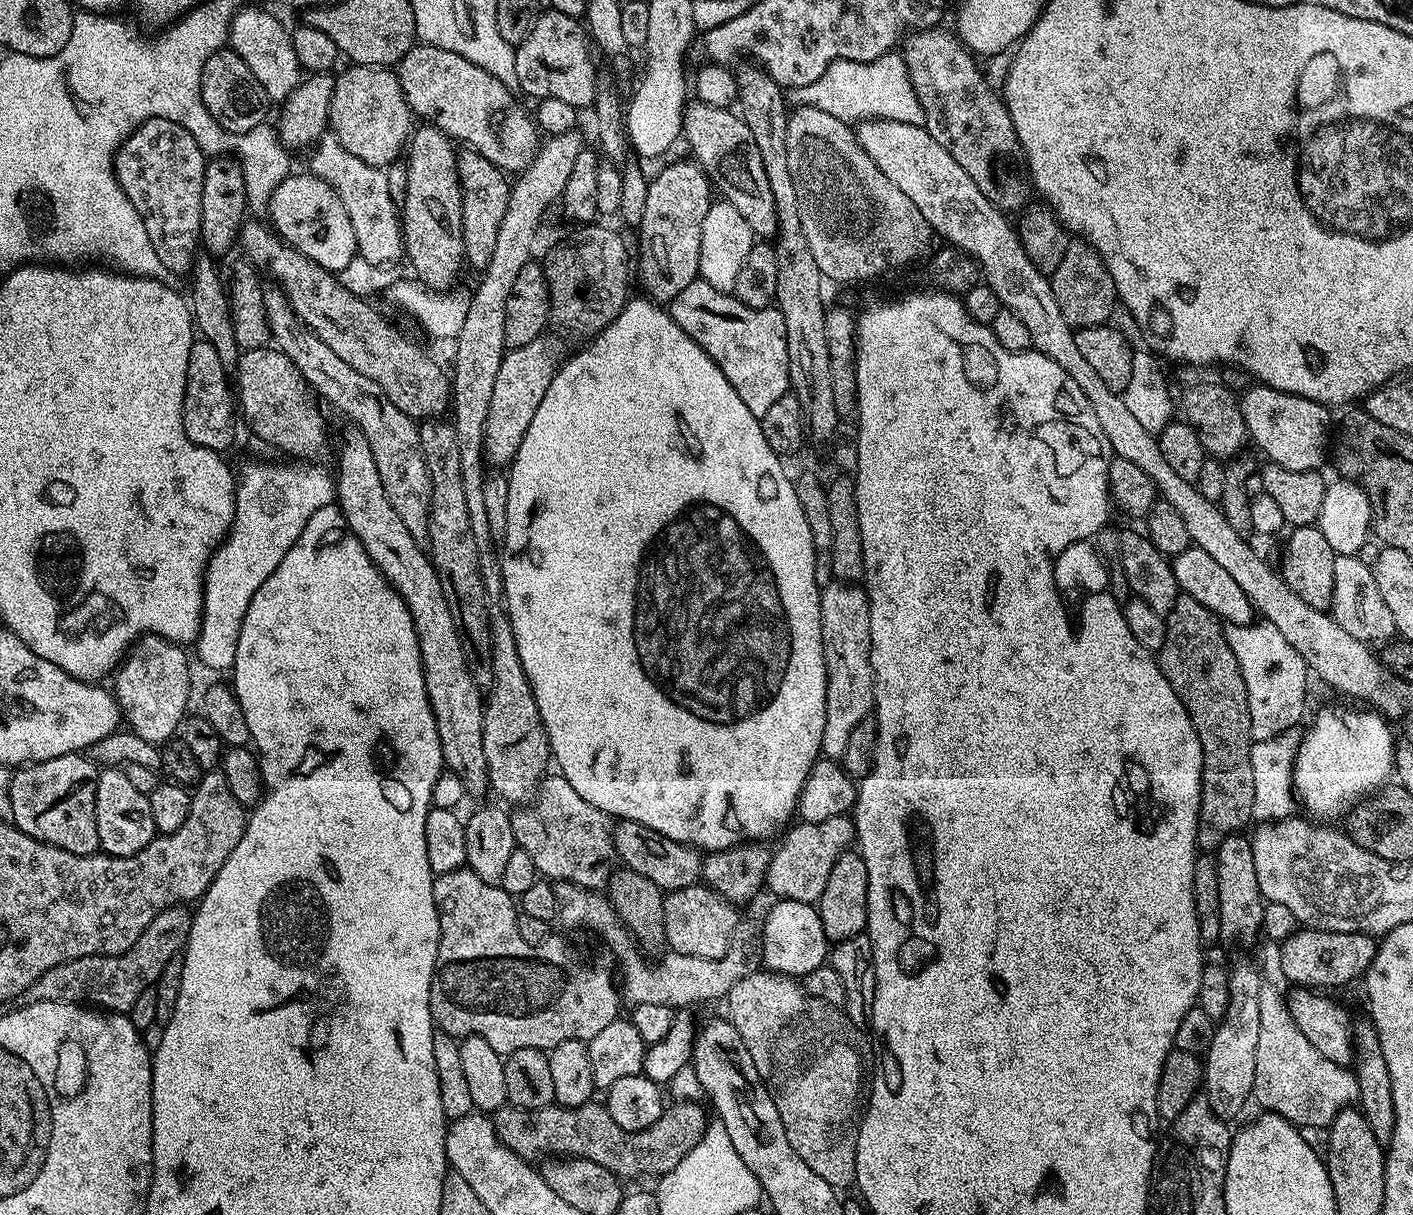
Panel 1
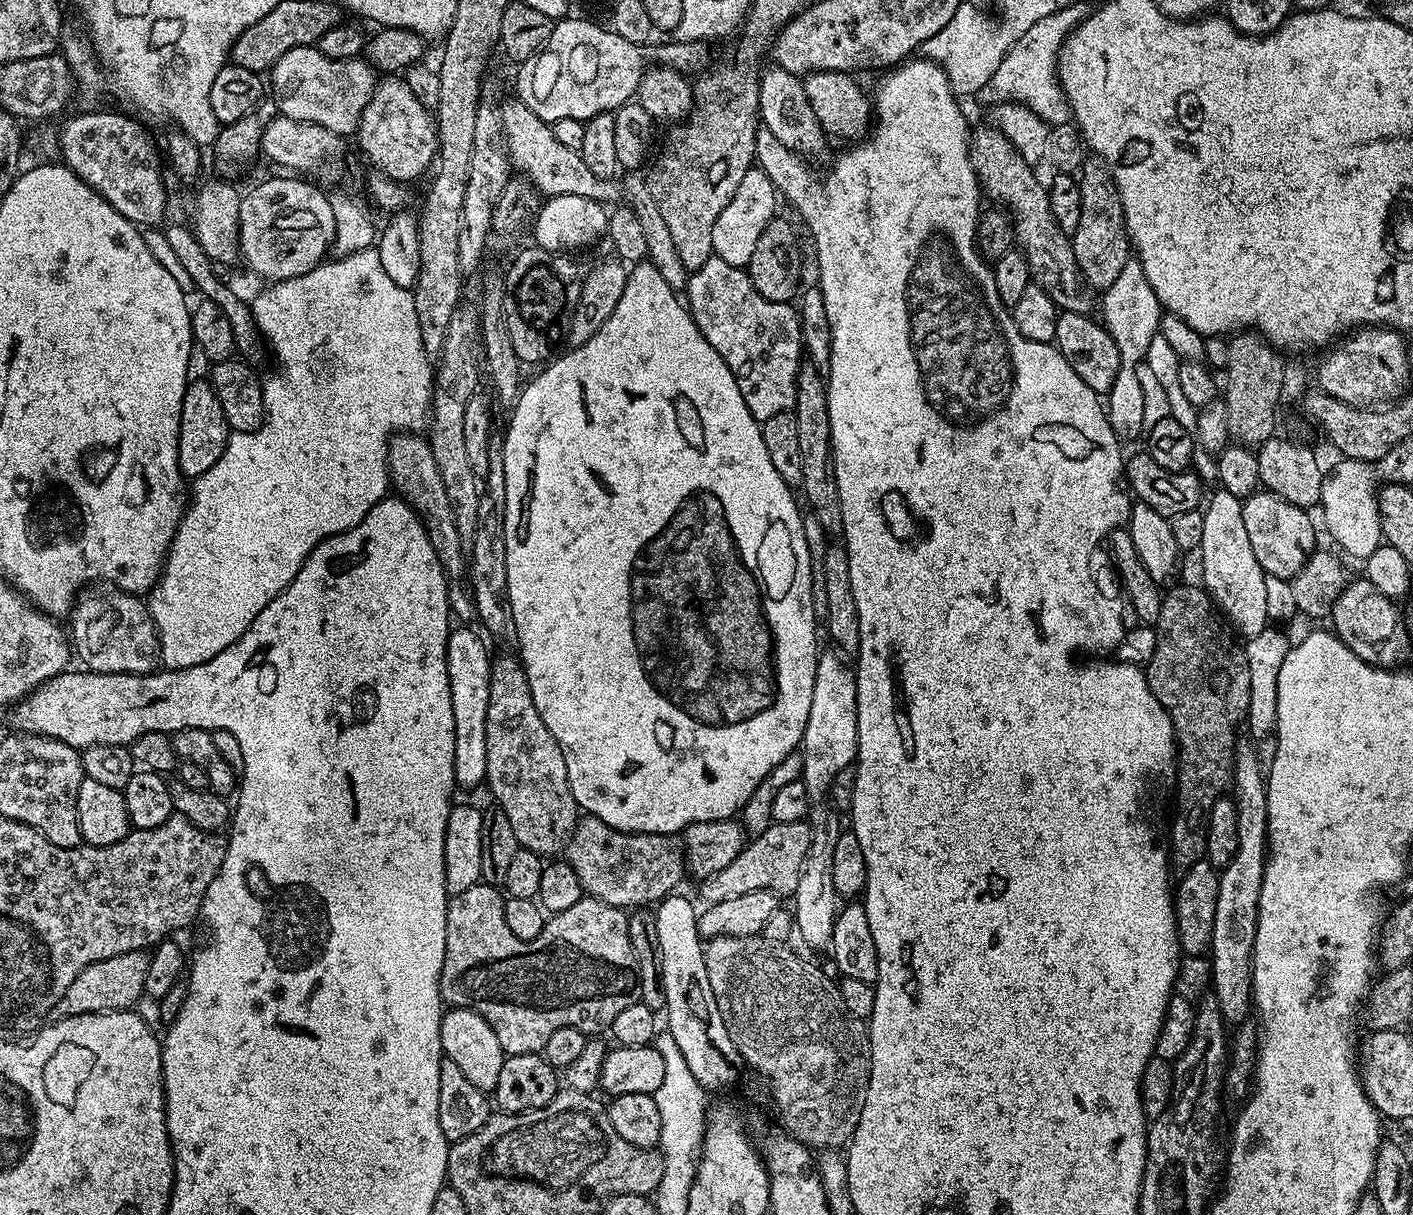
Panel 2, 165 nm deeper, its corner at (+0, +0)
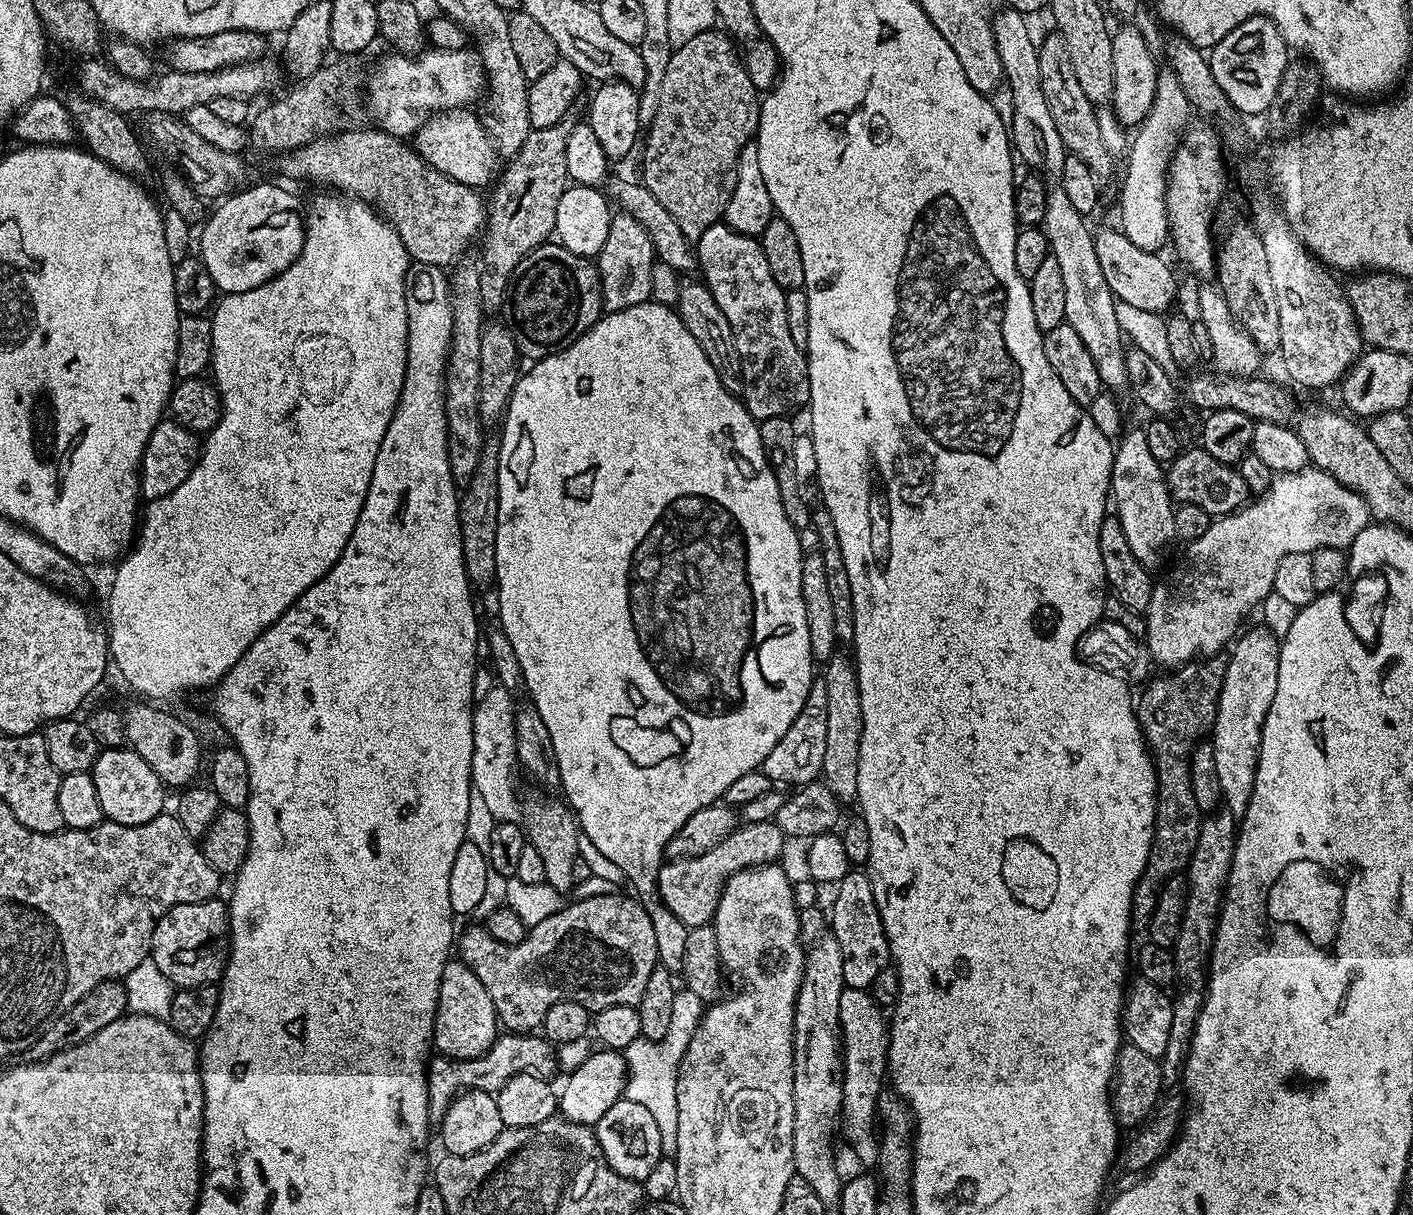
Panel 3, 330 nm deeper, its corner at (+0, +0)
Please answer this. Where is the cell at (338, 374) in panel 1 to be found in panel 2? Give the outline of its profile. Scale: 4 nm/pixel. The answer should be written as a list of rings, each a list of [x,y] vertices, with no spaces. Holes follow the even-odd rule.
[[[399,433],[389,441],[388,471],[395,491],[408,501],[413,509],[421,516],[427,536],[443,570],[449,578],[447,590],[449,611],[461,623],[471,623],[476,617],[476,604],[465,582],[466,550],[458,534],[457,523],[454,522],[453,507],[446,495],[446,488],[442,483],[442,476],[438,472],[437,463],[427,441],[415,433]]]

